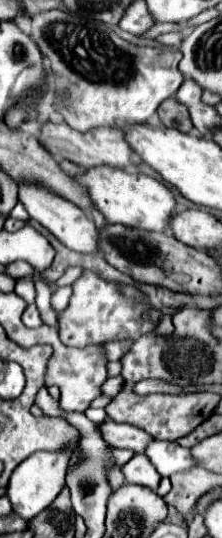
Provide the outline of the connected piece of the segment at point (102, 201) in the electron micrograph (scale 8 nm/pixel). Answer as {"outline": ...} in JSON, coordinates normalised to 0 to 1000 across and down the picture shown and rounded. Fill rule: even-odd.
{"outline":[[[401,314],[383,325],[347,325],[338,333],[401,355],[410,374],[491,414],[743,433],[761,426],[761,407],[806,396],[806,381],[770,351],[644,322],[572,322],[545,314]]]}

